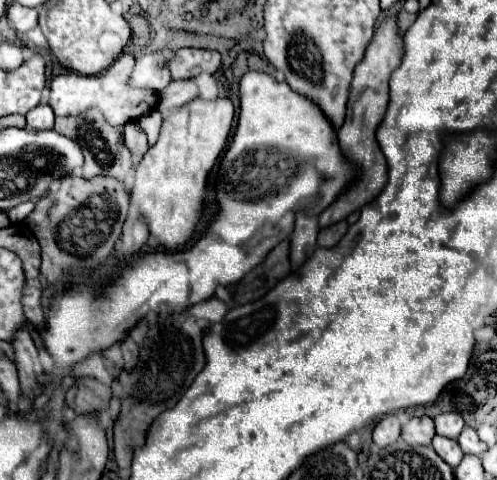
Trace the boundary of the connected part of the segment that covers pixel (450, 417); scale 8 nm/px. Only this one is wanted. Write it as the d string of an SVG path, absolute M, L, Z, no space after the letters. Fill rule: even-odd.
M441 413L435 417L437 435L457 439L459 433L463 431L463 427L465 427L465 423L463 423L463 417L459 413Z

